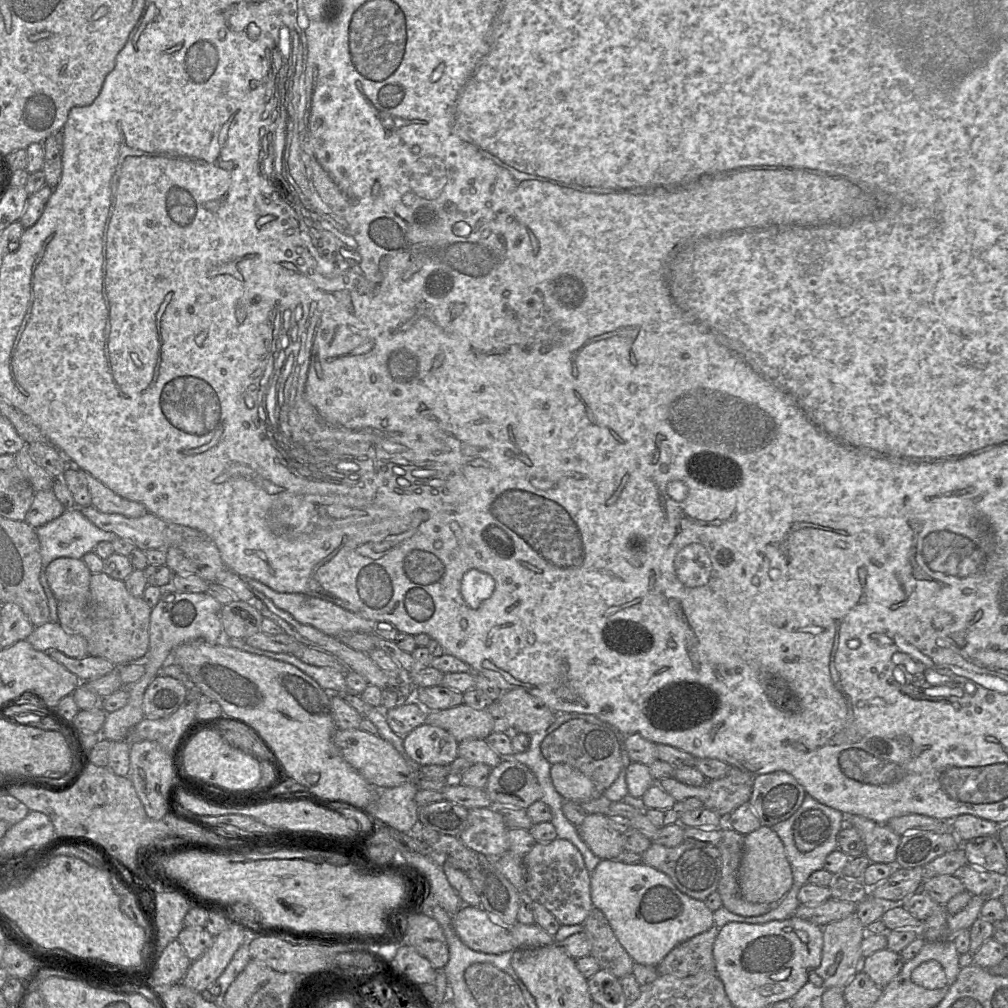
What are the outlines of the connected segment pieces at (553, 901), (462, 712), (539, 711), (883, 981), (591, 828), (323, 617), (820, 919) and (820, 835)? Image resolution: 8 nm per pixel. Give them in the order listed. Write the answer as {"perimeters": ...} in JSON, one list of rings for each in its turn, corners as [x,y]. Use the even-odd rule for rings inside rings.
{"perimeters":[[[[556,838],[551,842],[535,842],[533,848],[523,856],[525,890],[533,902],[543,905],[561,925],[583,924],[594,908],[590,896],[590,874],[582,854],[568,840]]],[[[464,703],[438,711],[428,711],[426,723],[448,731],[457,742],[483,739],[493,732],[493,721],[486,709],[474,709]]],[[[523,688],[503,692],[497,702],[504,711],[510,733],[531,735],[546,730],[555,720],[556,713]]],[[[885,948],[864,958],[860,971],[883,989],[900,973],[904,963],[900,953]]],[[[587,814],[576,828],[581,839],[601,860],[616,859],[624,850],[623,834],[610,825],[608,815]]],[[[249,578],[244,579],[250,586],[270,599],[276,607],[289,613],[296,621],[301,624],[309,625],[326,635],[338,637],[346,632],[371,632],[371,622],[332,602],[302,593],[277,592],[256,580]]],[[[828,899],[820,904],[800,905],[794,915],[810,923],[824,927],[856,913],[857,904],[848,901]]],[[[820,810],[805,811],[793,825],[793,839],[800,852],[809,852],[826,841],[830,822]]]]}

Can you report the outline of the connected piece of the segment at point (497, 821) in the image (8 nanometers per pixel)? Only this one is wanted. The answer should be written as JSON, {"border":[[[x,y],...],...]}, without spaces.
{"border":[[[494,807],[472,808],[459,839],[467,848],[496,858],[508,851],[507,830]]]}

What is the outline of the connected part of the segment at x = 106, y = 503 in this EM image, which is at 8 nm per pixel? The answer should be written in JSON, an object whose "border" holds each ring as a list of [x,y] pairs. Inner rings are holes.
{"border":[[[86,471],[84,477],[91,497],[91,506],[98,511],[120,514],[127,518],[137,518],[148,513],[143,504],[120,497]]]}

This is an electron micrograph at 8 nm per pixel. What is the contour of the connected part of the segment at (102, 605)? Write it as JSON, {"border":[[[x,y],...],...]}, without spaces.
{"border":[[[100,572],[90,578],[89,595],[86,601],[58,601],[58,623],[68,634],[83,636],[88,643],[88,654],[102,657],[115,666],[141,660],[149,649],[149,625],[152,608],[144,599],[132,596],[126,589],[123,580],[116,580]]]}

